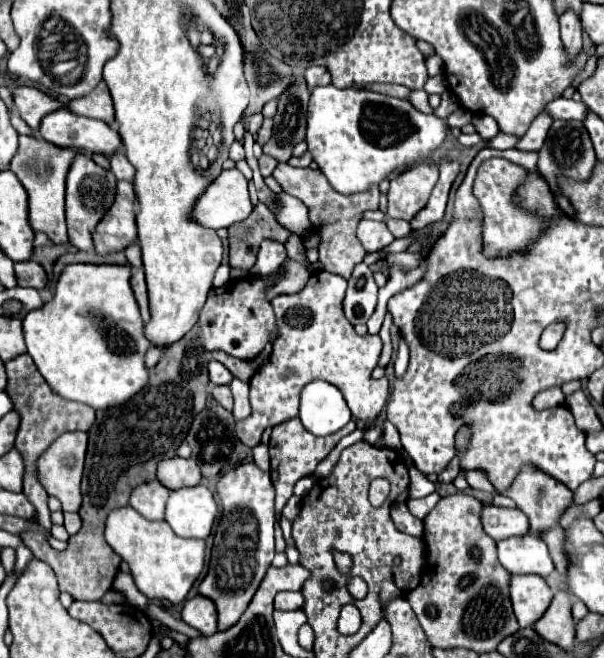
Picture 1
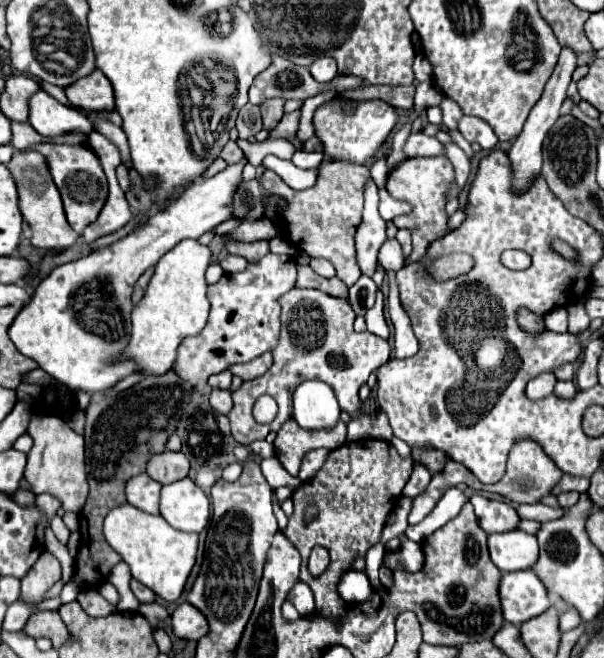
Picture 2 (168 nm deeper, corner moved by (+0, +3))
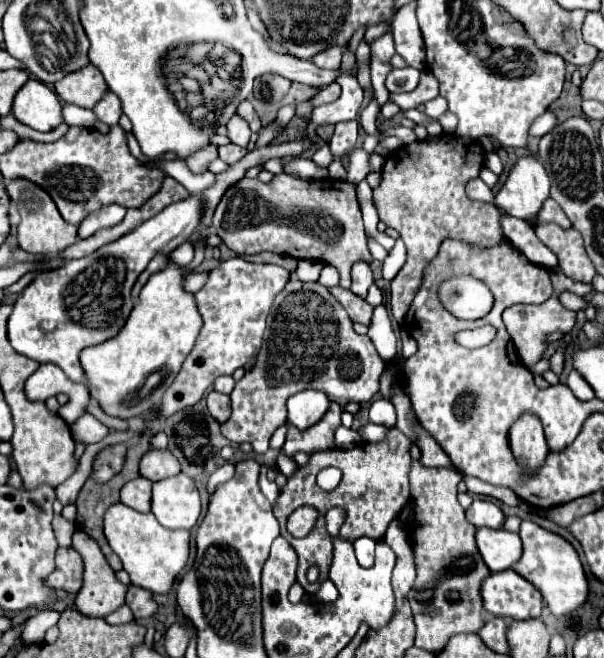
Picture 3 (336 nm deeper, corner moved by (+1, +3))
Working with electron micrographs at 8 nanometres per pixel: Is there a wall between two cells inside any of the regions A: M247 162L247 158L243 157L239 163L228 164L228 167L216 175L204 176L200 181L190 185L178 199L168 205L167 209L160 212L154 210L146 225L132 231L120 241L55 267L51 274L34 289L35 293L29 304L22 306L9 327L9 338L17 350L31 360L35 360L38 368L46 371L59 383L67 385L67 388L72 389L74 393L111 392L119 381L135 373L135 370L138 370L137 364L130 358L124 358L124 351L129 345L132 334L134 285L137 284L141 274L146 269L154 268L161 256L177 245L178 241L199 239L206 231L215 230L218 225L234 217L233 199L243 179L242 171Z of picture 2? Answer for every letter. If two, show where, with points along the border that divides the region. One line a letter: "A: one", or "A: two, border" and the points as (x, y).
A: one

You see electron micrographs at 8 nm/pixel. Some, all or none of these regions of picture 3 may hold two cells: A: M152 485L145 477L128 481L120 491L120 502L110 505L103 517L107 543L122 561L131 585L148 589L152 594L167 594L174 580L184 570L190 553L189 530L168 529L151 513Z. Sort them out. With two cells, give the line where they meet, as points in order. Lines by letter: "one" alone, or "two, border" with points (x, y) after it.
A: two, border (120, 502), (140, 512), (150, 512)

